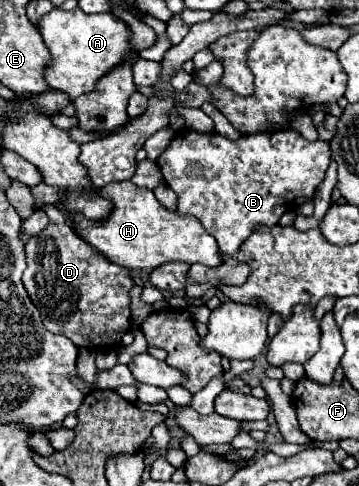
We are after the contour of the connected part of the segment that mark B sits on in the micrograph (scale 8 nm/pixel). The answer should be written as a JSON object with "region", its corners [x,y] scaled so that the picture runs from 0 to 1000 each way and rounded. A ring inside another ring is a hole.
{"region":[[[504,265],[471,302],[443,323],[443,344],[460,377],[493,397],[493,438],[543,447],[571,475],[582,475],[610,516],[627,525],[655,525],[671,500],[699,484],[716,463],[760,467],[777,459],[777,447],[799,434],[838,426],[866,414],[883,385],[905,368],[905,352],[922,335],[916,294],[905,290],[855,290],[827,270],[760,270],[760,274],[699,274],[671,278],[660,290],[643,290],[610,274],[554,274],[532,265]]]}

